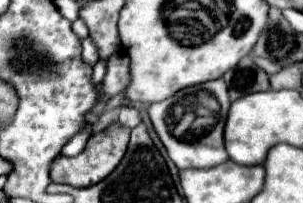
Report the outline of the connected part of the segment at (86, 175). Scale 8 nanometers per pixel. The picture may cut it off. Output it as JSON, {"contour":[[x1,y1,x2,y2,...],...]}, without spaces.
{"contour":[[112,123,104,131,94,133,88,139,88,143,86,143,86,147,80,155,76,155,76,157,56,157,54,163,52,163,50,179,52,181,62,181,62,183,72,185,72,187,90,187,98,181,102,181,104,177,108,177,116,169,116,165,124,157,128,139,130,139,130,129,122,123]]}

